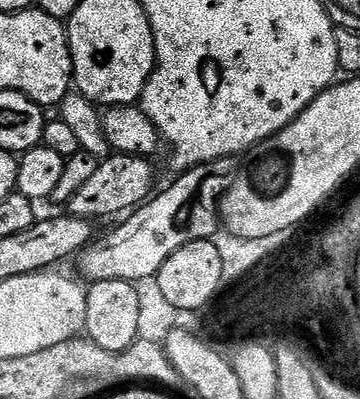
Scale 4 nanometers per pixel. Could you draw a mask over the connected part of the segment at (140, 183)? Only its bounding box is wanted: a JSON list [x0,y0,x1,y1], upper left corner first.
[66,154,156,222]

